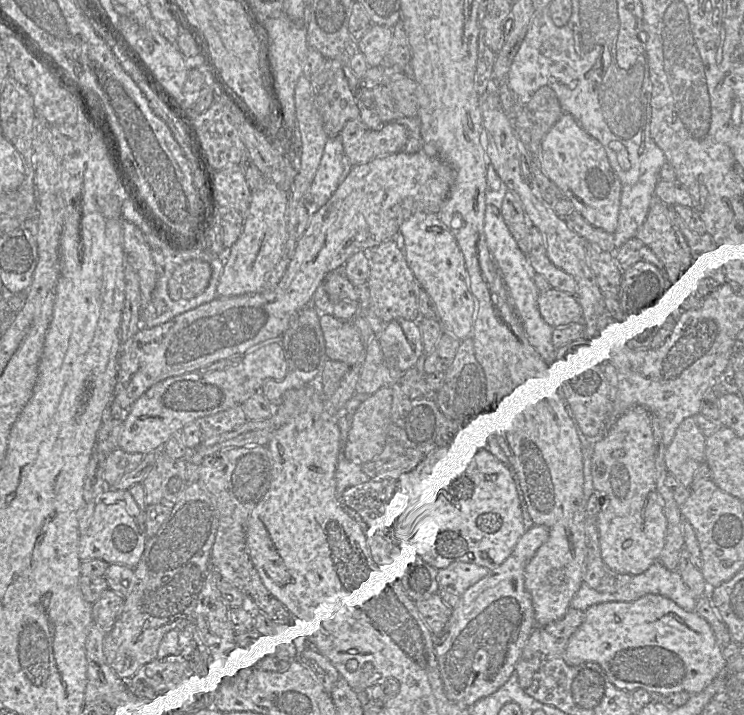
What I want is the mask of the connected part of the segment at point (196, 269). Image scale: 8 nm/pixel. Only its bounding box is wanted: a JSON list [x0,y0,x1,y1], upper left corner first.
[168,261,211,301]

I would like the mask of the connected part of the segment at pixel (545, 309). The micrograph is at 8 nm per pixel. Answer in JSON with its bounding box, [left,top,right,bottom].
[539,290,584,330]

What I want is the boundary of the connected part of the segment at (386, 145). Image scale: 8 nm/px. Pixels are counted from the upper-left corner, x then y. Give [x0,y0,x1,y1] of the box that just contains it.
[339,120,408,167]

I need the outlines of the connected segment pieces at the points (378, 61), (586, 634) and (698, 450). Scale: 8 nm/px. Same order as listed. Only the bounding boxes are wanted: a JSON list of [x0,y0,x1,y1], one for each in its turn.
[[358,25,392,67],[566,594,726,695],[665,416,706,486]]

